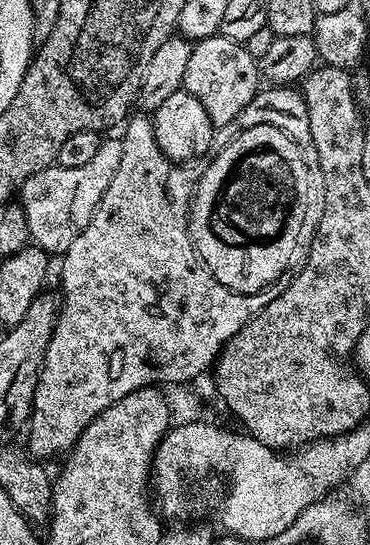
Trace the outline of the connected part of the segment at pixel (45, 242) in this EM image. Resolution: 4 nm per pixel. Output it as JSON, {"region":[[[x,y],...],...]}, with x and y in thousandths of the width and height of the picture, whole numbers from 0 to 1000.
{"region":[[[286,251],[270,273],[259,273],[259,288],[249,288],[249,295],[203,306],[124,306],[70,328],[54,345],[54,378],[70,391],[78,437],[111,459],[173,464],[195,442],[205,442],[211,429],[243,409],[292,339],[303,339],[303,325],[314,325],[314,310],[324,310],[324,288],[335,288],[327,253]]]}

